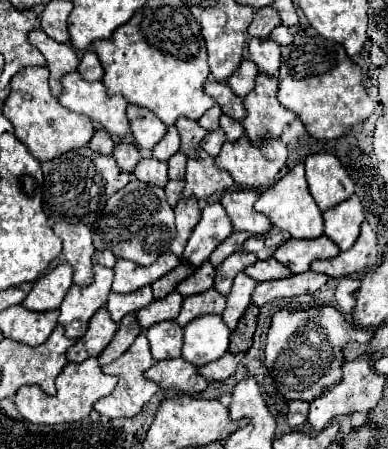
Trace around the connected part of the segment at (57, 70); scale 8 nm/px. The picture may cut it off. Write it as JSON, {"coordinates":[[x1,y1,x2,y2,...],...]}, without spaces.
{"coordinates":[[30,30,28,42,44,54,46,68,50,70,50,92,54,96,60,96,60,78,78,68,78,54,70,48,70,44,60,44,46,36,42,30]]}

